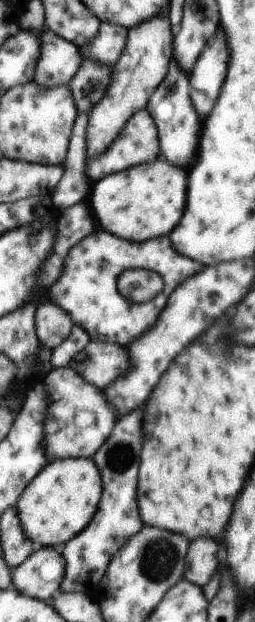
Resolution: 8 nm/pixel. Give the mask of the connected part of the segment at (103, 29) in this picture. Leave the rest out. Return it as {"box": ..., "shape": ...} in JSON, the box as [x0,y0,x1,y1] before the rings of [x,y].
{"box":[79,22,127,65],"shape":[[[100,22],[100,29],[97,35],[85,48],[79,48],[82,59],[91,57],[103,65],[113,65],[117,63],[127,39],[127,29],[119,25],[109,25]]]}

